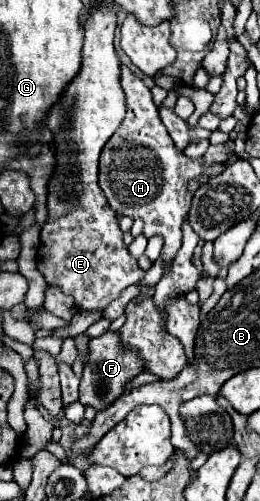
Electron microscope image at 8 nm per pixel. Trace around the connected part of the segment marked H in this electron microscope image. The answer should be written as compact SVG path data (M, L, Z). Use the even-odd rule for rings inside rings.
M121 66L121 88L125 94L127 112L119 130L107 140L99 158L99 186L109 202L109 206L119 216L141 218L143 236L149 240L153 236L163 238L161 260L165 270L171 268L181 242L183 242L183 222L189 216L193 192L187 190L189 180L207 182L223 174L225 166L213 164L205 166L203 158L187 158L179 152L161 124L157 106L153 104L151 90L137 78L127 66Z

